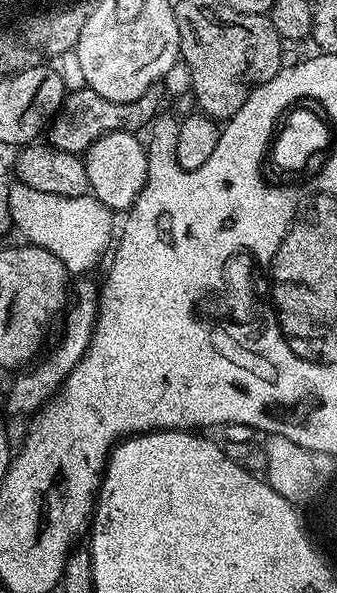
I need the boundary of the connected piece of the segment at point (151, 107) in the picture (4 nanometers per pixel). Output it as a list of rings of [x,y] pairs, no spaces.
[[[162,83],[152,84],[143,95],[127,103],[110,101],[108,97],[100,97],[100,93],[96,93],[91,87],[85,85],[79,86],[79,88],[79,91],[71,90],[67,94],[66,100],[62,102],[62,108],[54,116],[48,127],[48,135],[50,131],[50,139],[48,138],[49,146],[60,149],[61,151],[67,151],[73,155],[82,155],[97,139],[104,137],[108,133],[116,133],[117,131],[133,131],[138,133],[141,132],[141,127],[142,130],[149,128],[155,116],[159,114],[160,108],[158,106],[161,105],[162,98],[166,95],[165,86]]]

